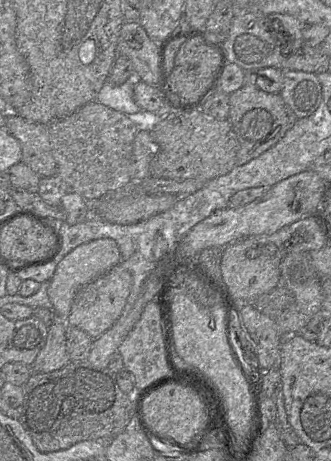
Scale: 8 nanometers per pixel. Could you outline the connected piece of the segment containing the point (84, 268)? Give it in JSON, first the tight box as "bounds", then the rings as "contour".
{"bounds":[47,238,121,322],"contour":[[[110,238],[97,239],[81,244],[69,252],[57,264],[47,290],[56,318],[60,321],[67,322],[77,292],[119,263],[121,263],[119,247],[117,243]]]}

